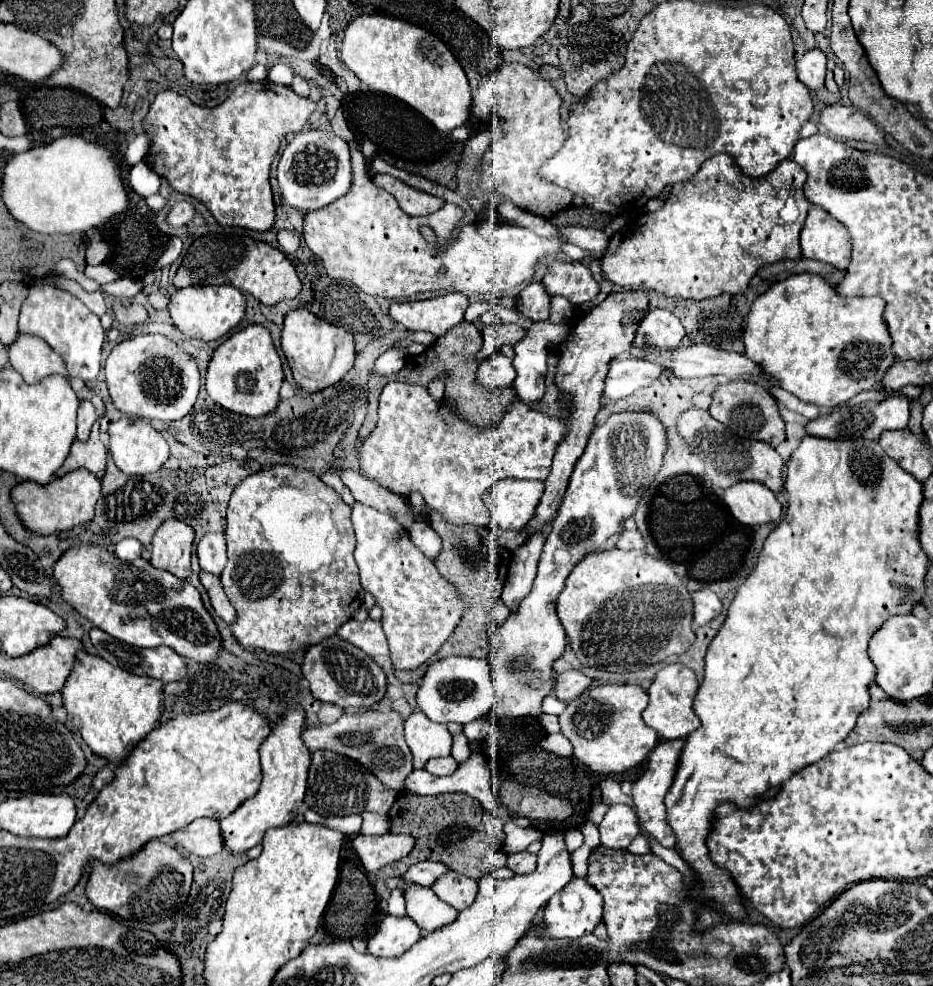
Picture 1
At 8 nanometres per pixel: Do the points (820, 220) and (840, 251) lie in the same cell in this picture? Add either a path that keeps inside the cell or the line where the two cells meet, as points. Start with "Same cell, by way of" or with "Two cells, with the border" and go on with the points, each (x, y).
Same cell, by way of (831, 231)

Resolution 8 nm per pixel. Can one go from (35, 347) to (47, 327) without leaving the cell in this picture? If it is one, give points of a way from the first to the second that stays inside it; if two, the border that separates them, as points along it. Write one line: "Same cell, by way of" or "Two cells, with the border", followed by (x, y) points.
Two cells, with the border (21, 333), (39, 336), (60, 354), (69, 372), (68, 378)

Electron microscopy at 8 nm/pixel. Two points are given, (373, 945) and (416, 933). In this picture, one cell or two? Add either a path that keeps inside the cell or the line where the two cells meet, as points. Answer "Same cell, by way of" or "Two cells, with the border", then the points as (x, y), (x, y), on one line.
Same cell, by way of (391, 934)

